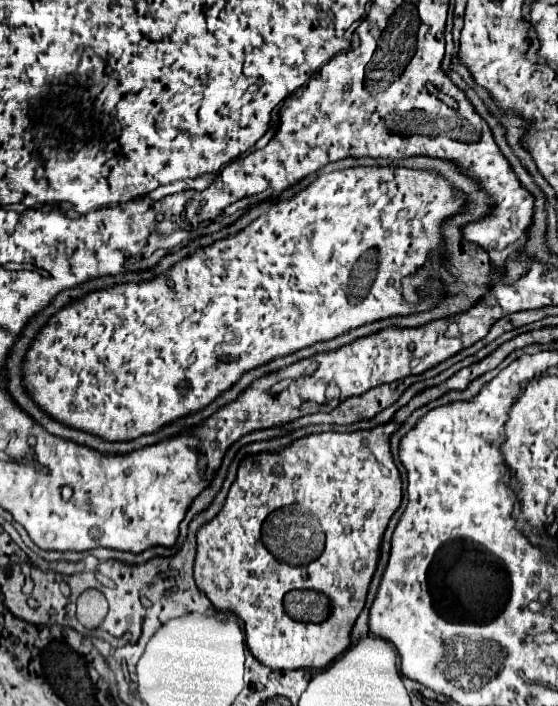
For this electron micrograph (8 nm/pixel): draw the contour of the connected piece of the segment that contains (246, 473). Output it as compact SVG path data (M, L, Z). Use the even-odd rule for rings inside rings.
M390 420L386 424L380 424L372 430L356 430L356 432L346 432L346 434L340 434L340 432L320 432L320 434L308 434L304 438L298 438L294 440L290 446L286 446L284 450L280 452L260 452L260 454L250 454L246 456L240 466L238 466L238 474L236 474L236 480L234 484L230 486L230 492L228 492L228 498L222 506L222 510L210 520L206 522L198 534L196 534L196 540L198 540L198 554L196 554L196 564L194 564L194 580L198 584L198 588L210 598L210 602L214 604L216 610L232 610L236 614L236 618L240 618L244 622L244 632L246 632L246 644L250 648L250 652L262 662L266 664L268 668L272 670L298 670L298 668L326 668L336 656L340 656L348 644L350 644L350 630L358 618L358 614L362 612L364 608L364 602L366 602L366 592L368 592L368 584L372 580L372 574L376 570L376 562L378 562L378 556L380 552L376 550L376 542L382 540L382 534L386 530L386 524L390 520L390 516L394 514L394 510L400 506L400 500L402 500L402 482L400 482L400 474L396 470L396 464L392 462L392 454L390 454L390 434L396 430L396 422ZM292 504L300 504L300 506L306 506L318 520L320 520L320 526L326 534L326 548L324 552L320 554L320 558L312 560L310 564L302 562L302 564L286 564L286 562L280 562L278 558L274 558L268 548L262 544L262 536L260 536L260 528L262 528L262 522L266 520L266 516L282 506L292 506ZM288 590L316 590L316 592L326 592L326 598L330 602L330 614L326 620L322 622L296 622L292 620L288 614L284 614L284 608L282 608L282 598Z

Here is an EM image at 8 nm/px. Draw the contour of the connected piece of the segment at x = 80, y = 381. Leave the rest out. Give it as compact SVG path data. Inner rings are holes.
M350 168L344 172L332 172L319 175L316 182L312 182L304 192L293 196L273 197L256 206L266 206L254 222L238 232L236 236L228 236L212 246L206 246L198 252L194 252L190 258L178 262L172 270L160 274L152 282L142 284L122 284L116 288L106 288L94 294L88 294L80 298L78 302L66 306L60 310L46 328L38 334L34 344L28 350L26 366L24 366L24 384L34 398L34 402L54 416L56 420L76 426L80 430L98 434L106 440L132 440L142 434L156 432L158 428L170 424L172 420L202 410L208 406L220 392L228 390L246 370L256 368L260 364L266 364L278 356L296 352L300 348L312 346L320 340L330 340L338 334L348 332L350 328L388 318L398 314L412 314L420 310L412 310L412 306L404 300L402 294L402 278L408 274L414 274L418 268L424 266L428 252L436 248L440 240L440 224L456 214L462 208L462 200L454 198L452 186L432 174L432 172L420 172L411 168Z

